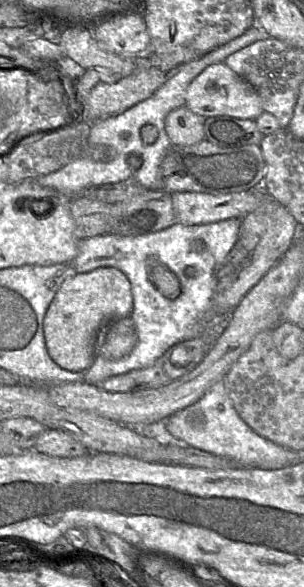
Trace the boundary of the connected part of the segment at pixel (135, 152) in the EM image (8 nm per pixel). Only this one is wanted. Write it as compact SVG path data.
M253 25L246 30L242 35L229 41L228 43L219 46L207 54L185 63L179 66L174 73L168 78L168 80L158 88L152 96L135 104L126 111L104 118L91 124L89 129L88 142L91 146L109 146L112 147L115 152L115 157L108 161L96 161L92 158L78 158L68 165L64 166L58 171L50 173L36 178L36 180L43 186L54 188L64 196L73 197L76 194L83 195L86 191L107 184L116 184L123 181L134 181L146 189L149 190L162 190L163 182L160 173L160 165L162 160L171 146L170 139L165 130L165 118L166 116L181 106L185 105L186 92L189 84L197 77L204 69L214 63L222 63L231 54L241 50L242 48L249 46L259 40L270 38L268 33L260 26Z

